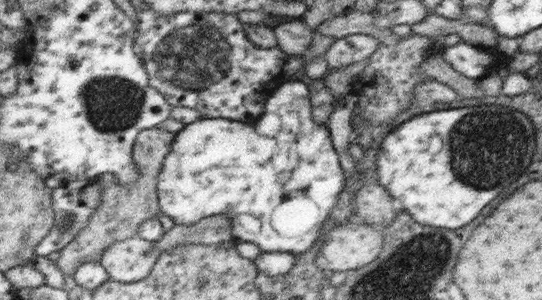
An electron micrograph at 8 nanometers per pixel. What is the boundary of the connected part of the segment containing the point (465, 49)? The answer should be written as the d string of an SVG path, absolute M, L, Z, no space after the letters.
M462 40L440 53L441 59L455 72L473 81L506 65L508 55L492 48L475 47Z

